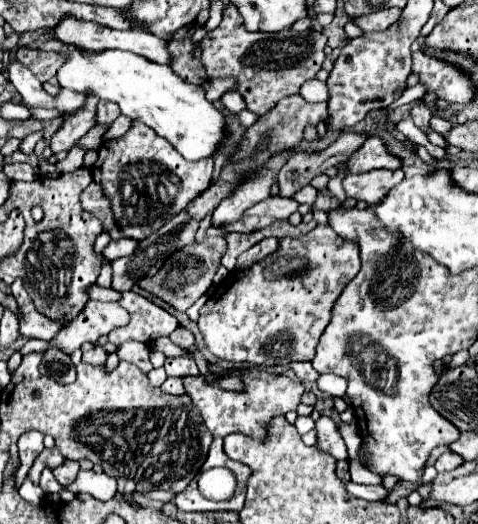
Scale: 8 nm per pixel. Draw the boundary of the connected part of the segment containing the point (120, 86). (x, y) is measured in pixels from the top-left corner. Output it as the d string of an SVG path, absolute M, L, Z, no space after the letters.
M48 40L39 48L66 54L66 62L56 74L62 88L116 102L124 116L144 122L158 136L166 138L186 160L196 162L202 158L212 158L220 150L226 138L224 114L204 98L202 86L184 82L174 70L170 70L170 66L162 66L138 54L120 50L104 50L96 54L82 52L76 46L58 40Z

